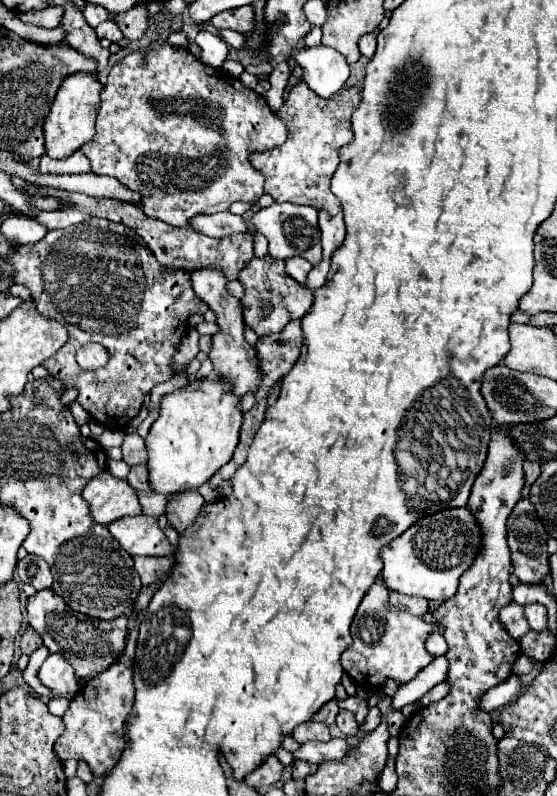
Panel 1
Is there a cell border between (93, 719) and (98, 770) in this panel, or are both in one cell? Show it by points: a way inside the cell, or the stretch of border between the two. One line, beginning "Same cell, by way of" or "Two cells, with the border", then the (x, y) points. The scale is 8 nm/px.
Same cell, by way of (94, 745), (96, 768)

